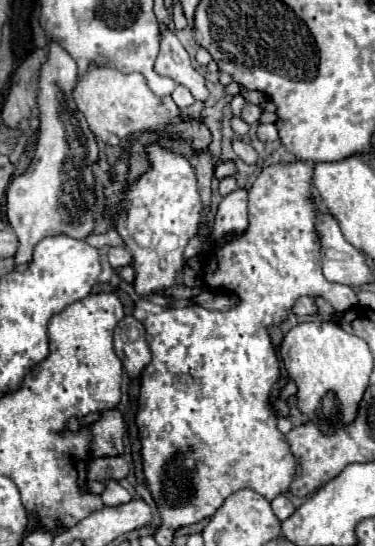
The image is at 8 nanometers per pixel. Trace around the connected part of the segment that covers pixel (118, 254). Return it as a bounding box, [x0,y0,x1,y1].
[109,248,131,270]

